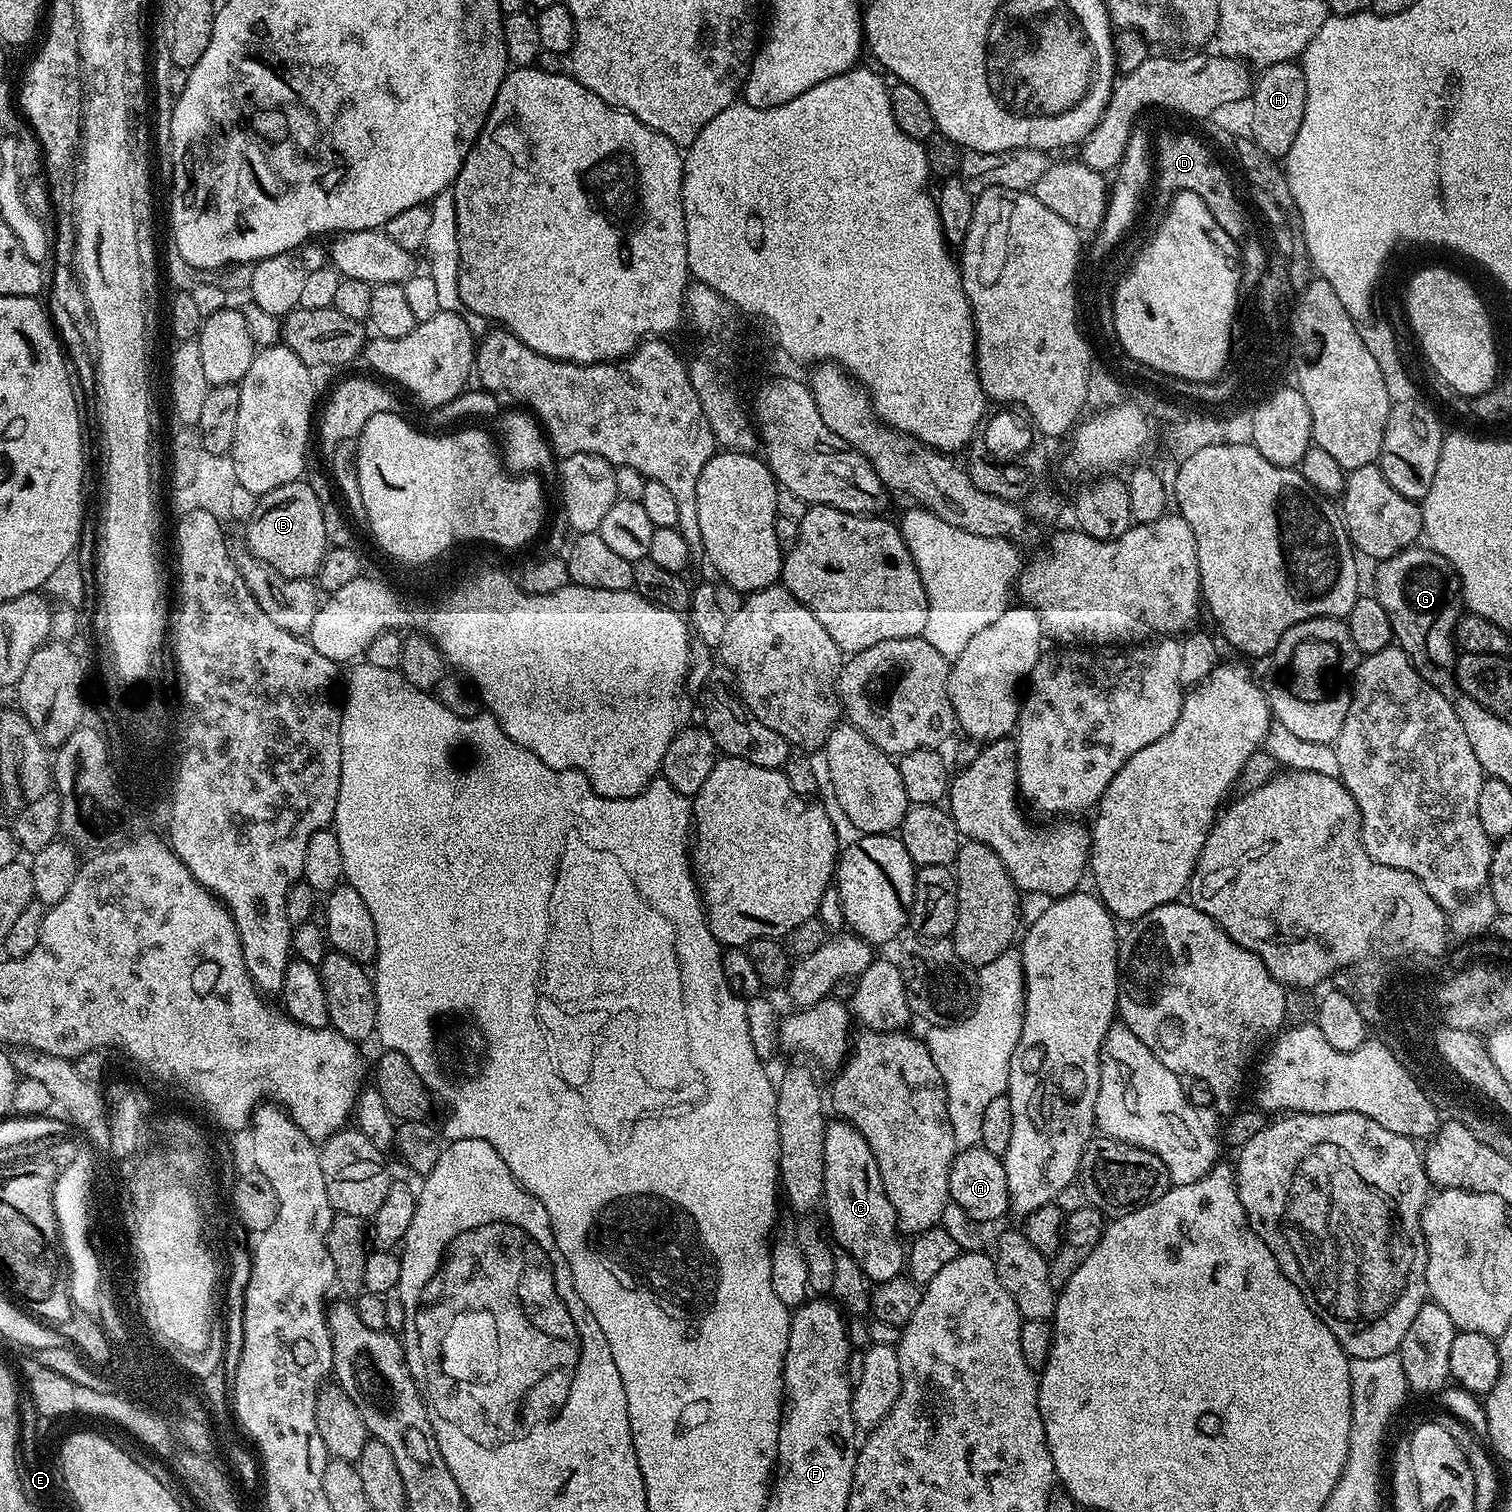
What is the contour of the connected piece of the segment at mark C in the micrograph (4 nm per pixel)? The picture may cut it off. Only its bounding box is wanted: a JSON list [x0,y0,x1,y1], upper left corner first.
[822,1118,906,1284]

